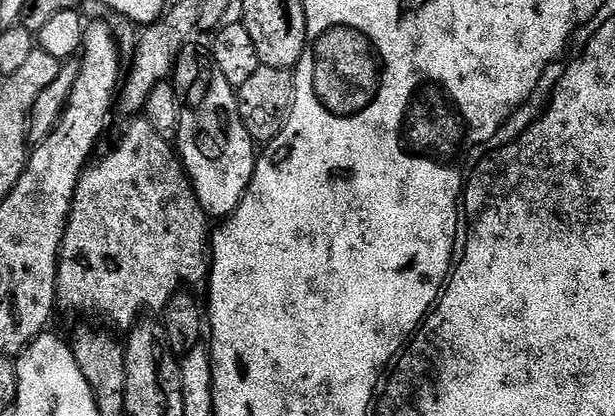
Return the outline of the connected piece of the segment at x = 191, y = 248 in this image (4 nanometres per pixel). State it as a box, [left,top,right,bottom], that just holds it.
[57,119,212,330]

